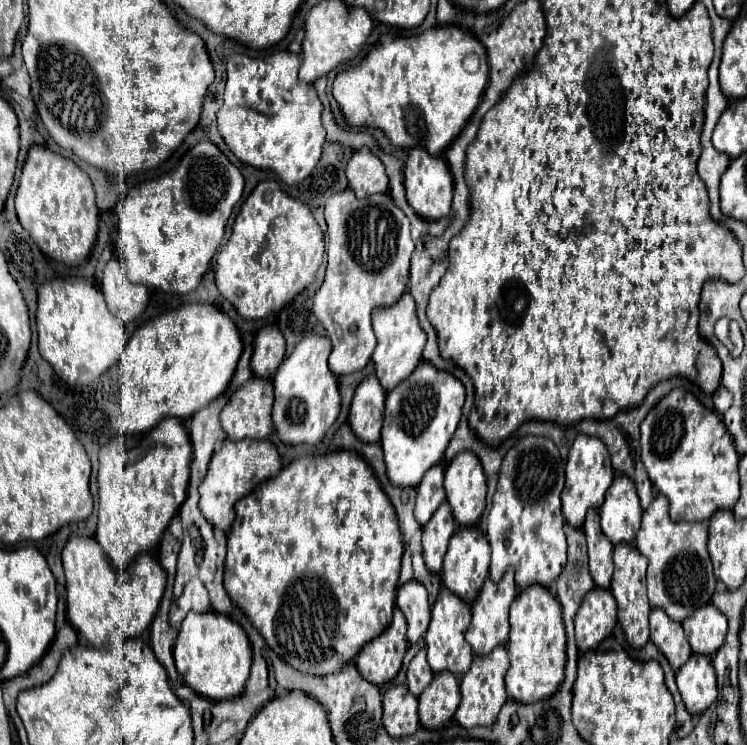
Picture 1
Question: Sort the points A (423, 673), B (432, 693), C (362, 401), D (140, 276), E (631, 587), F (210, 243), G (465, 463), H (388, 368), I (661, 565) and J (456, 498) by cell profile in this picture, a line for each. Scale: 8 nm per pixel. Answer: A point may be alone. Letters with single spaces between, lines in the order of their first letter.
A
B
C
D F
E
G J
H
I

